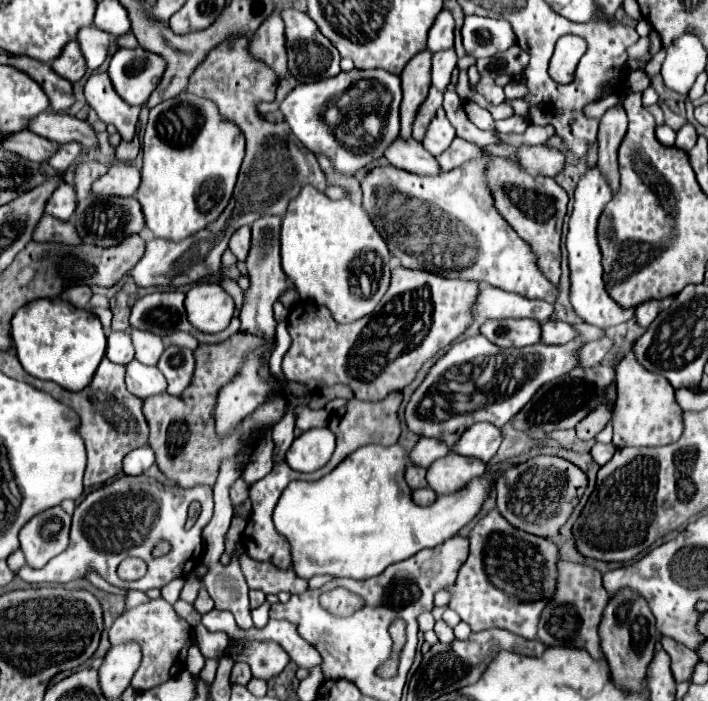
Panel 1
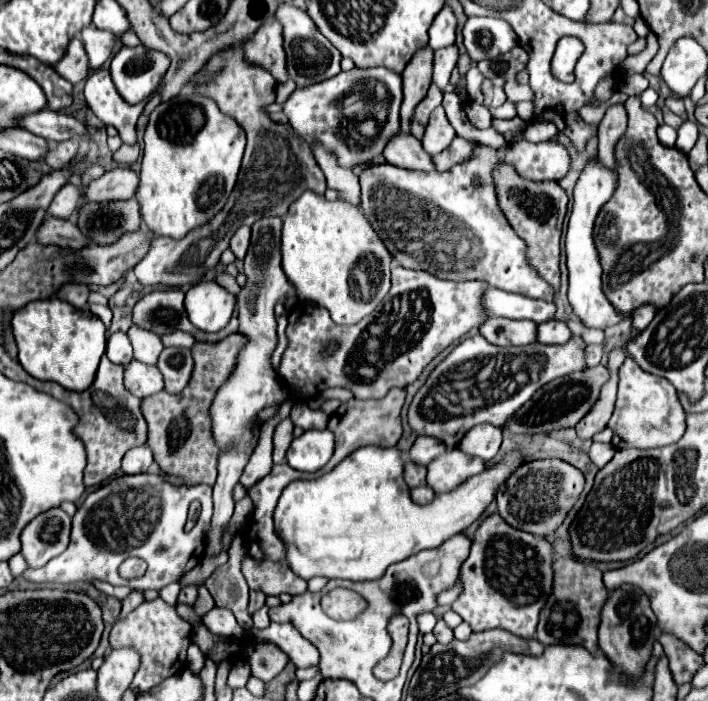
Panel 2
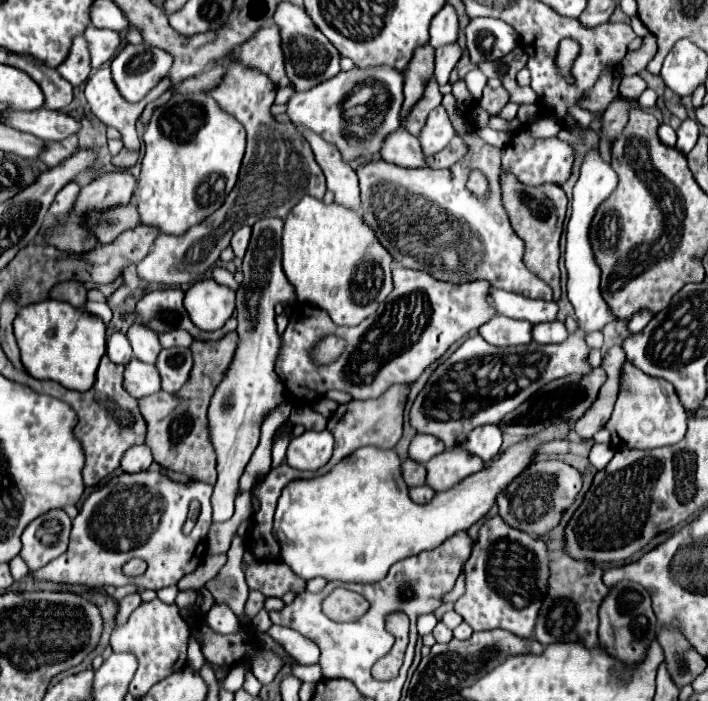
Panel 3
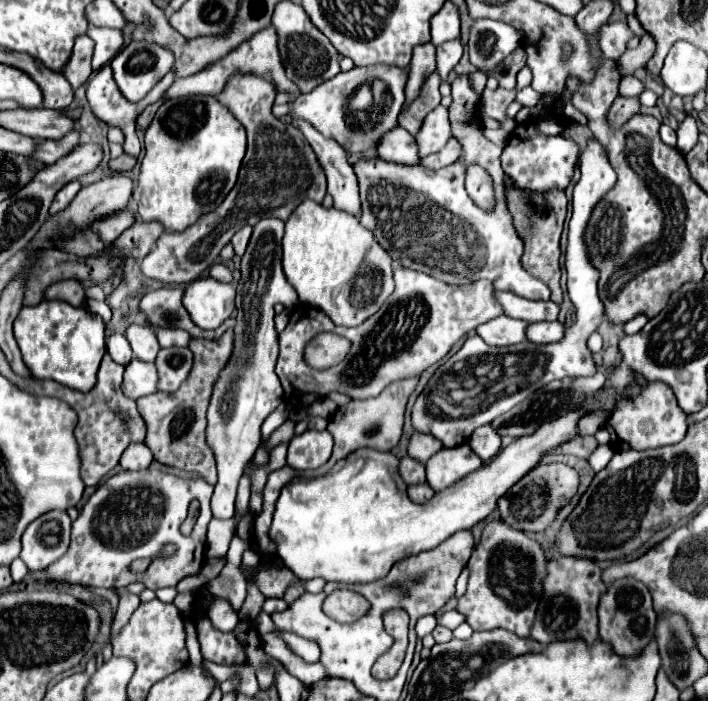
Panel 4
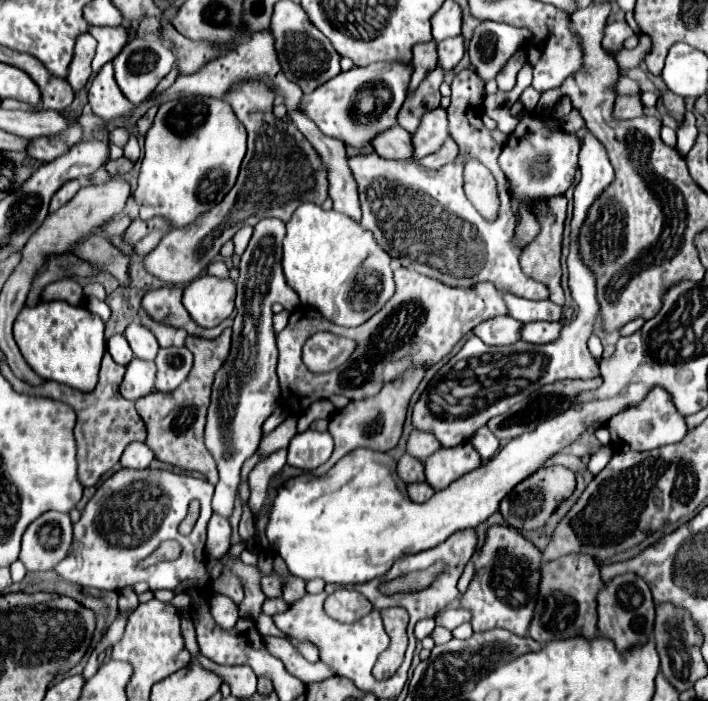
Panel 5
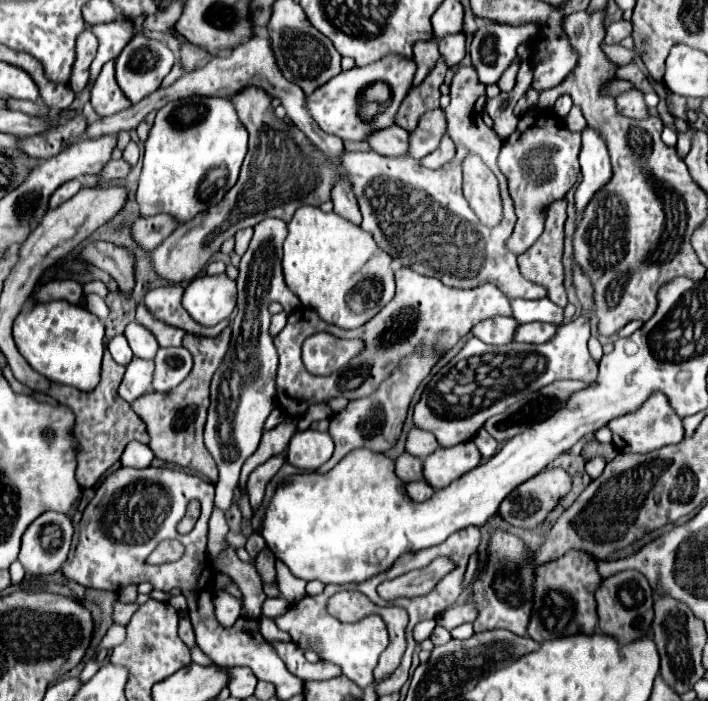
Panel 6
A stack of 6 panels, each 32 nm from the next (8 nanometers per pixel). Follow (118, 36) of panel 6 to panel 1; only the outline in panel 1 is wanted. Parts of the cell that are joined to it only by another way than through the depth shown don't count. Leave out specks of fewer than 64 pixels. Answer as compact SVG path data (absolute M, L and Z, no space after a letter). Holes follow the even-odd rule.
M84 26L80 28L78 36L76 36L78 44L80 44L80 52L86 60L86 66L90 70L98 68L104 60L106 60L106 54L108 54L108 34L98 30L96 26ZM88 38L88 40L86 40ZM88 42L88 44L86 44Z

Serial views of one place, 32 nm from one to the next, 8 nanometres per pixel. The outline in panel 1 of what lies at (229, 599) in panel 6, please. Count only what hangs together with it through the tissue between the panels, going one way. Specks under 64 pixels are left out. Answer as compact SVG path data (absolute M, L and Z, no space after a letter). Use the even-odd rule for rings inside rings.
M214 608L214 610L206 612L202 616L202 624L212 632L224 630L224 632L228 632L228 636L244 636L244 632L234 622L234 616L230 612L226 612L226 610L216 610Z

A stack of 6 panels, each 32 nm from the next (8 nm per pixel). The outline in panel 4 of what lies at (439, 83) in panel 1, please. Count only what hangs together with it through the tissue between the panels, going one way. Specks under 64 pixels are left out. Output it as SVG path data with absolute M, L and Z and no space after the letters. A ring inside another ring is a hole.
M450 40L448 44L442 44L436 48L436 72L440 74L440 80L446 82L450 70L458 64L462 58L462 44L460 40Z

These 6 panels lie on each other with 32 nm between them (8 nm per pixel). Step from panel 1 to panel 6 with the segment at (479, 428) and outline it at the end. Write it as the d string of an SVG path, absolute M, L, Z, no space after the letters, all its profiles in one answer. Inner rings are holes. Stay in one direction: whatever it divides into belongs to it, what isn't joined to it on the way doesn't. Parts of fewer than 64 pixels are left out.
M482 428L482 430L478 430L478 434L472 438L472 442L476 444L476 448L480 450L480 454L482 454L482 460L488 460L488 458L492 458L494 454L496 454L496 450L498 450L498 442Z

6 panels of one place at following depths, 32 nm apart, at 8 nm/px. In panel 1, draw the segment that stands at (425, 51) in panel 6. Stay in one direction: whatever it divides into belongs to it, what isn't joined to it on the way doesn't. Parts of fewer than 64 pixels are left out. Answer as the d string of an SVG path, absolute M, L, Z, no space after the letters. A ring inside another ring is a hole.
M418 52L402 70L400 80L402 80L402 106L400 106L400 138L408 140L412 136L412 124L418 114L420 104L426 100L428 90L430 90L430 60L432 54Z

